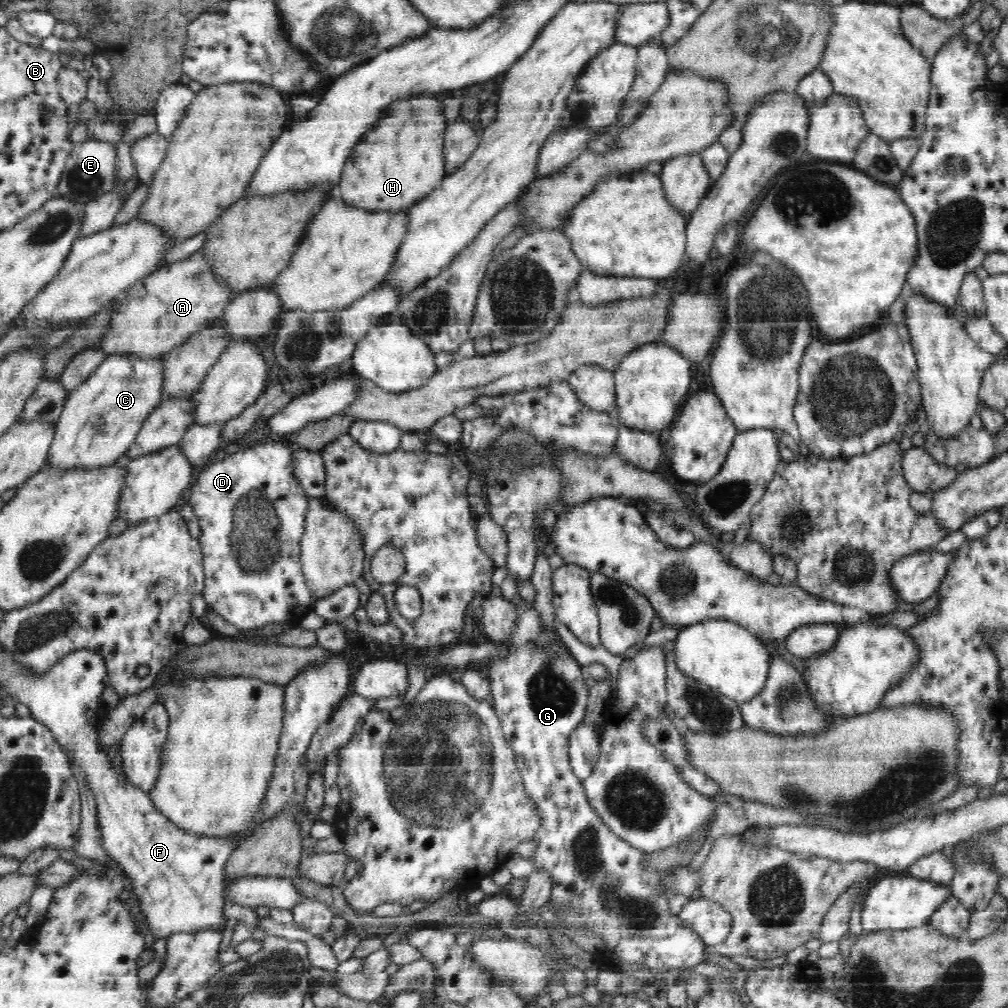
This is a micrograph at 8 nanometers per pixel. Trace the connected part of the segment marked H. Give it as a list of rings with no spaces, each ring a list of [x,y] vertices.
[[[412,100],[412,104],[396,104],[396,108],[388,112],[388,120],[384,120],[384,124],[380,124],[380,128],[376,128],[376,132],[372,132],[360,148],[356,148],[356,156],[348,160],[336,195],[344,199],[348,206],[369,214],[406,214],[414,204],[439,187],[448,175],[443,150],[447,126],[442,100]]]

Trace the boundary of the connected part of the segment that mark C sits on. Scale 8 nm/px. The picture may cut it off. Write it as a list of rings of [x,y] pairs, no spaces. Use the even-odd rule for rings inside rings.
[[[110,356],[88,378],[87,382],[72,392],[63,411],[54,424],[52,446],[49,448],[45,466],[49,466],[55,472],[90,472],[90,470],[104,470],[112,468],[120,462],[120,458],[126,457],[132,443],[143,426],[148,415],[155,410],[162,401],[161,373],[164,372],[165,358],[160,360],[140,360],[140,358],[127,358],[127,356]]]

